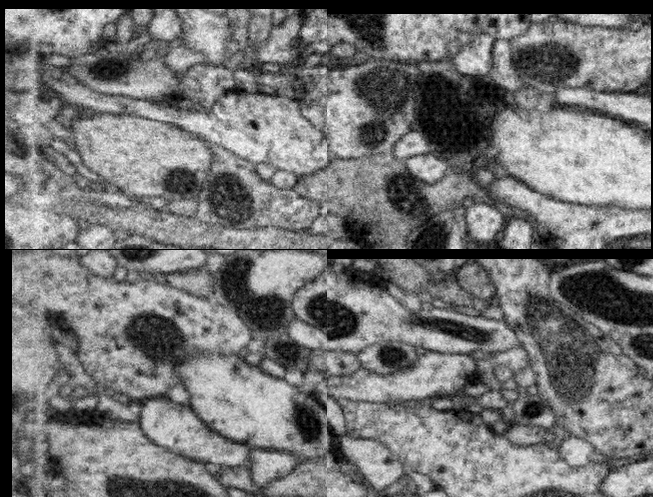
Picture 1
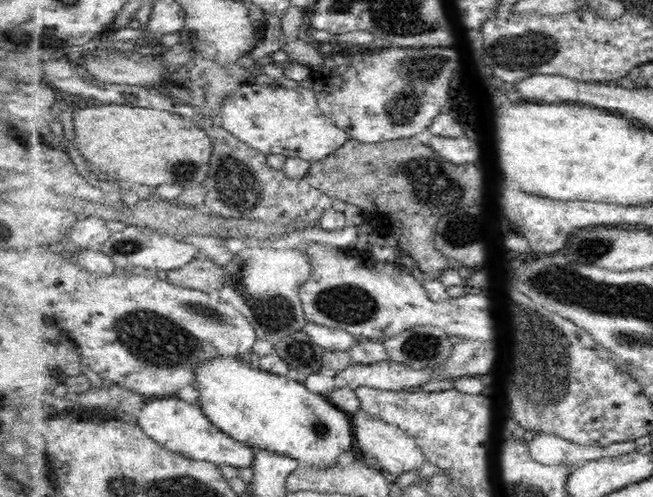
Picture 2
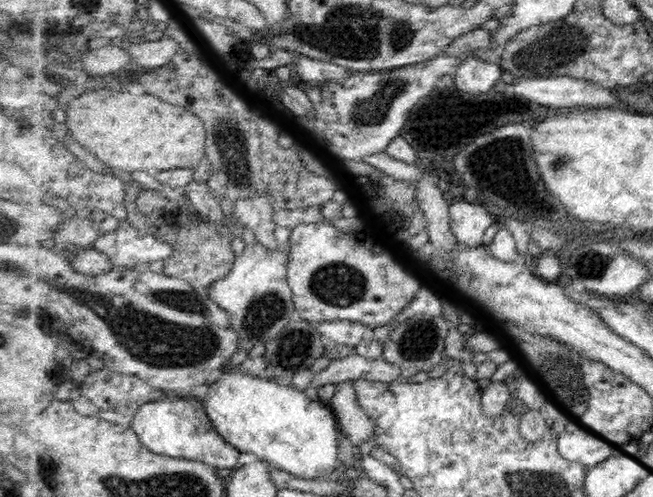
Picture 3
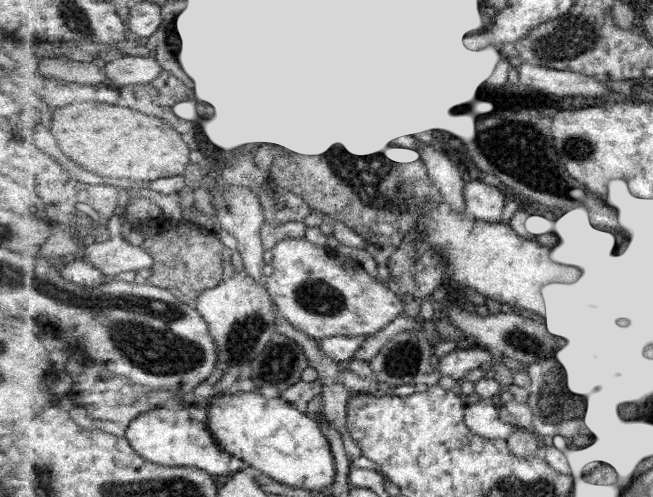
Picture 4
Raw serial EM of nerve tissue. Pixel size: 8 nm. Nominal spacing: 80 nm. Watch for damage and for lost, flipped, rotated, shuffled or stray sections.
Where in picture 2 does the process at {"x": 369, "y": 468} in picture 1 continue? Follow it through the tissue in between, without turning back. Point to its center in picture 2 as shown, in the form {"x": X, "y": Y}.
{"x": 398, "y": 454}

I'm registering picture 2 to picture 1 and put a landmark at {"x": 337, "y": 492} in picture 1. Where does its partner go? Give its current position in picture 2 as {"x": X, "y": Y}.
{"x": 357, "y": 480}

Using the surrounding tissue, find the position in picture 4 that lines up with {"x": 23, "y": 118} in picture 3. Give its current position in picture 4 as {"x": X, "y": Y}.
{"x": 14, "y": 127}

